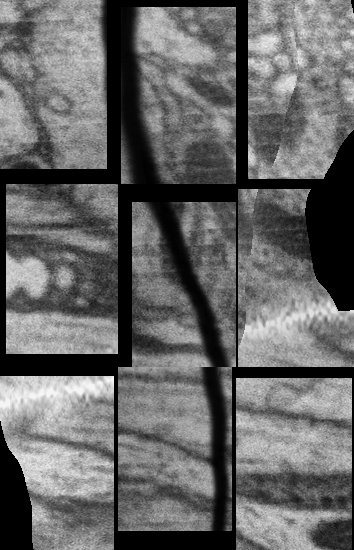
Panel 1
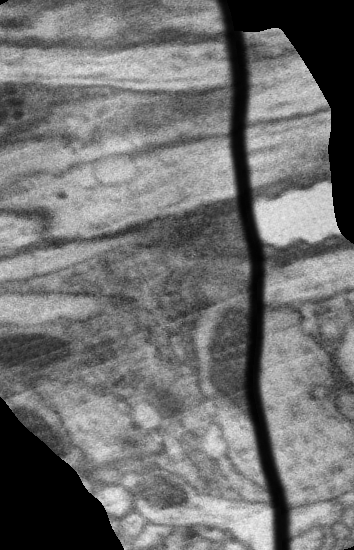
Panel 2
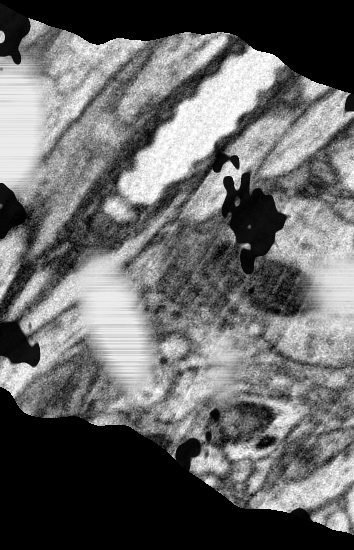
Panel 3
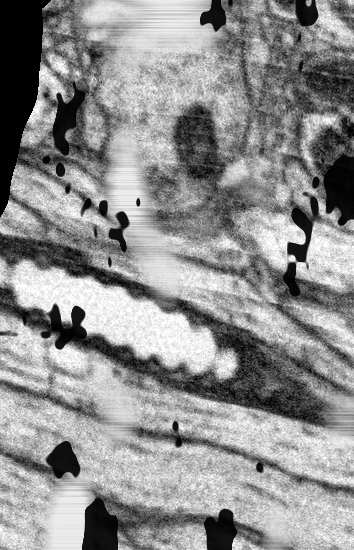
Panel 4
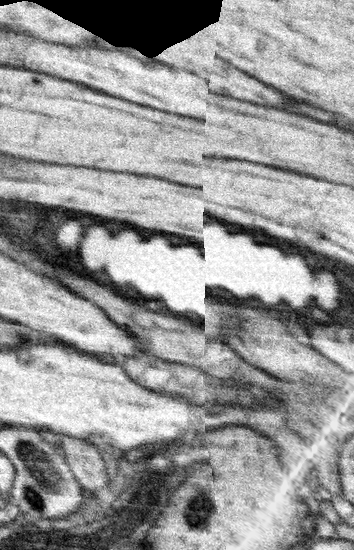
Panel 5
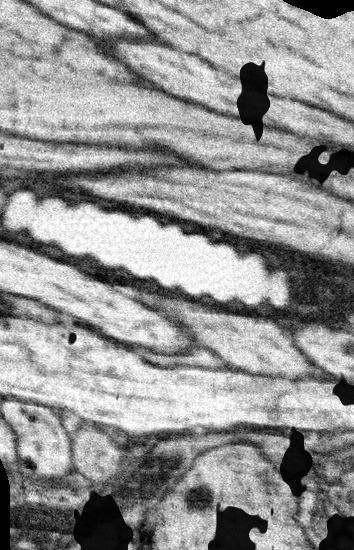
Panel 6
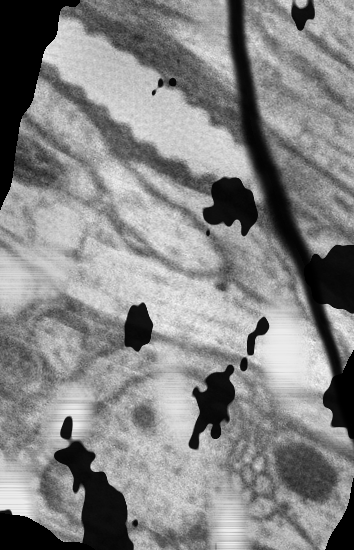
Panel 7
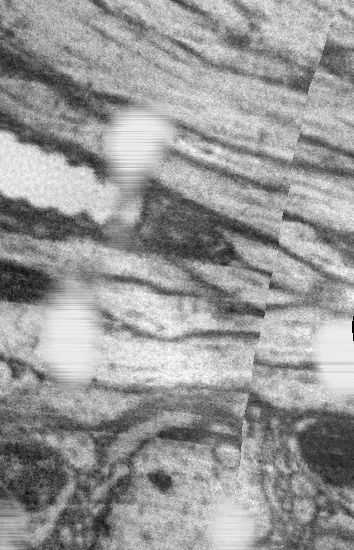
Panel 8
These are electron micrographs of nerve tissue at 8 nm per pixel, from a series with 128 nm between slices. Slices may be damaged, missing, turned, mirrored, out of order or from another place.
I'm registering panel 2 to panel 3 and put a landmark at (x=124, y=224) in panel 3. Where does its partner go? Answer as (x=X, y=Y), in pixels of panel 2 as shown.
(x=184, y=253)

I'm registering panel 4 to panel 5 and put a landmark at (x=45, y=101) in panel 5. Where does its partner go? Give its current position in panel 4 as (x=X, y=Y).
(x=328, y=548)

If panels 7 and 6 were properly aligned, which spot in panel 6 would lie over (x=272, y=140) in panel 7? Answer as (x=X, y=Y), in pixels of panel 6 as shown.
(x=258, y=186)

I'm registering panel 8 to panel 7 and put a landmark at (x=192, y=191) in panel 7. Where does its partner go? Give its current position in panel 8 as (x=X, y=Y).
(x=131, y=258)

